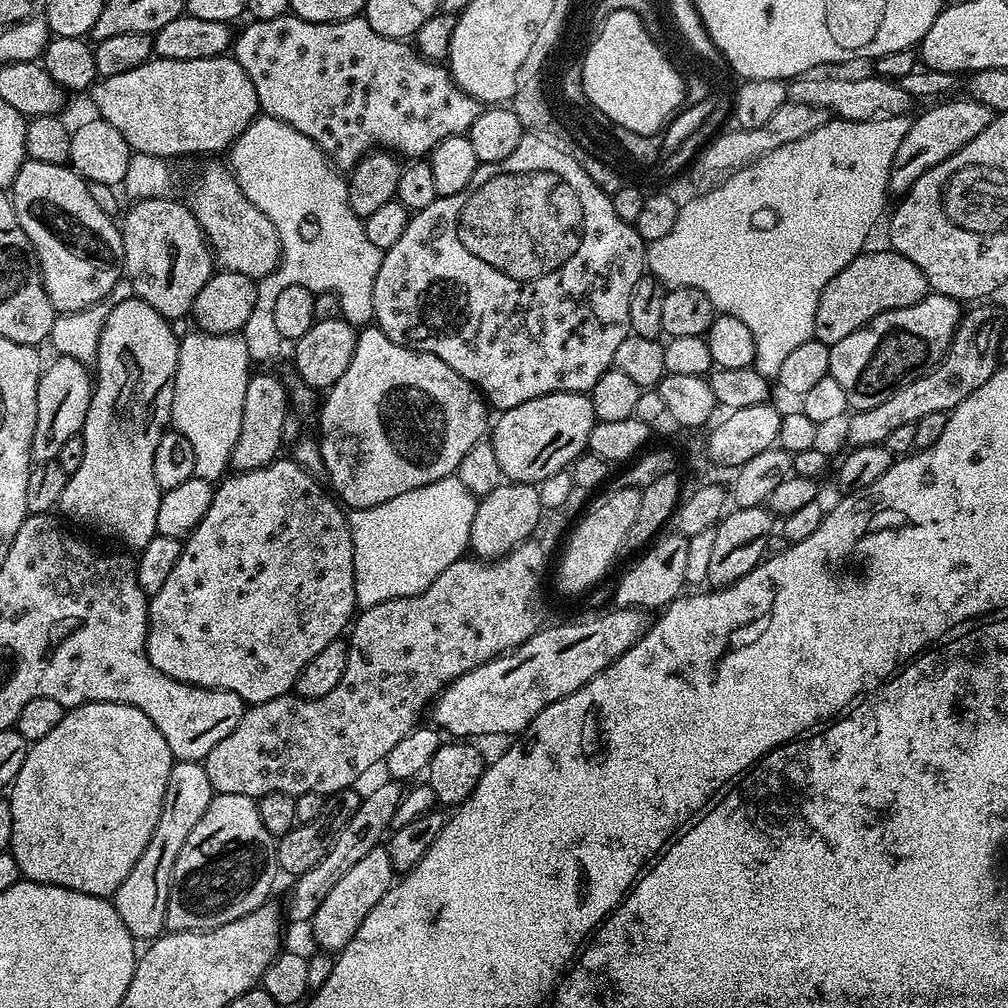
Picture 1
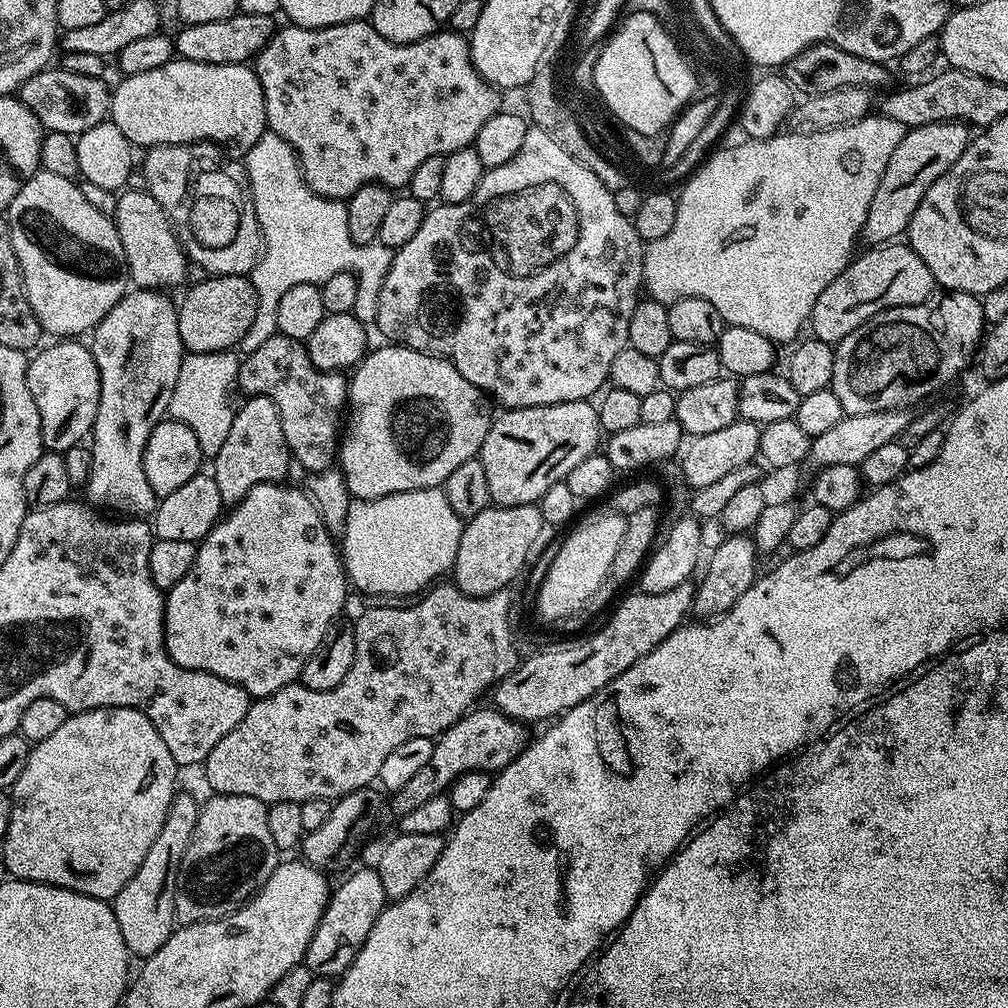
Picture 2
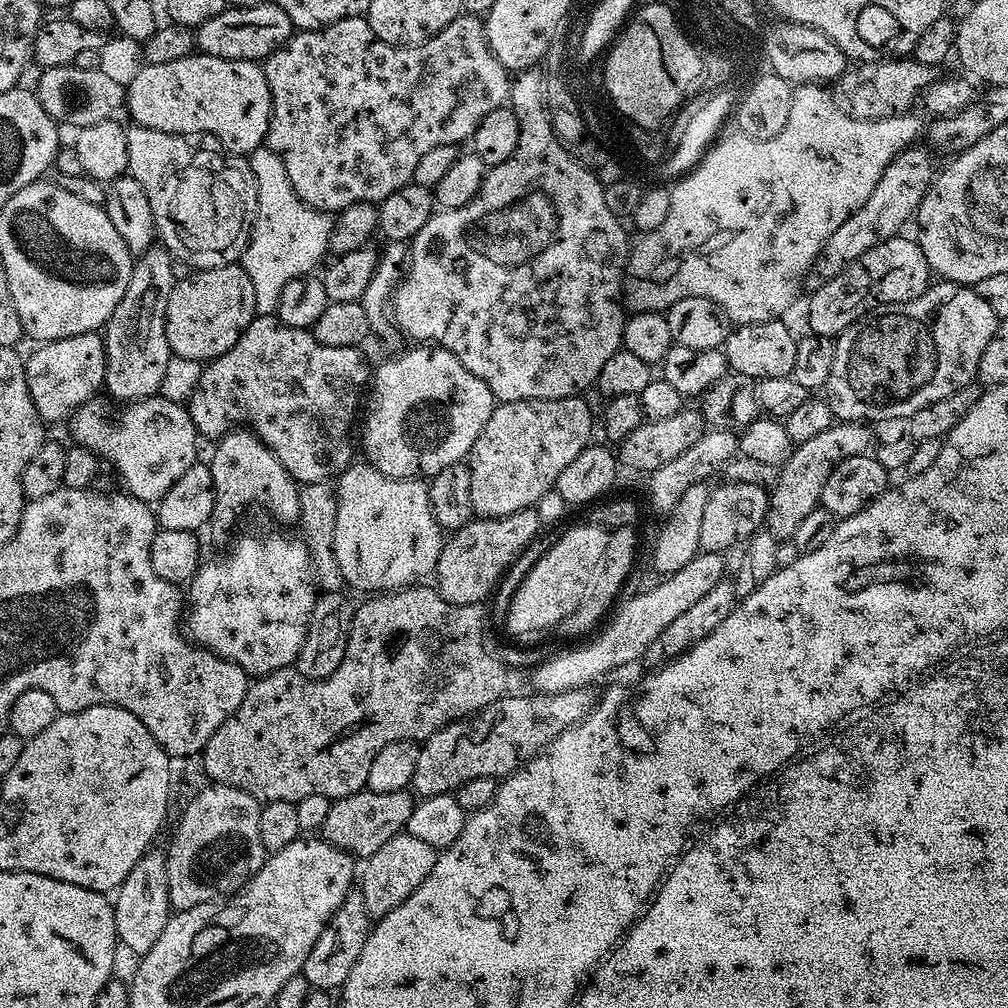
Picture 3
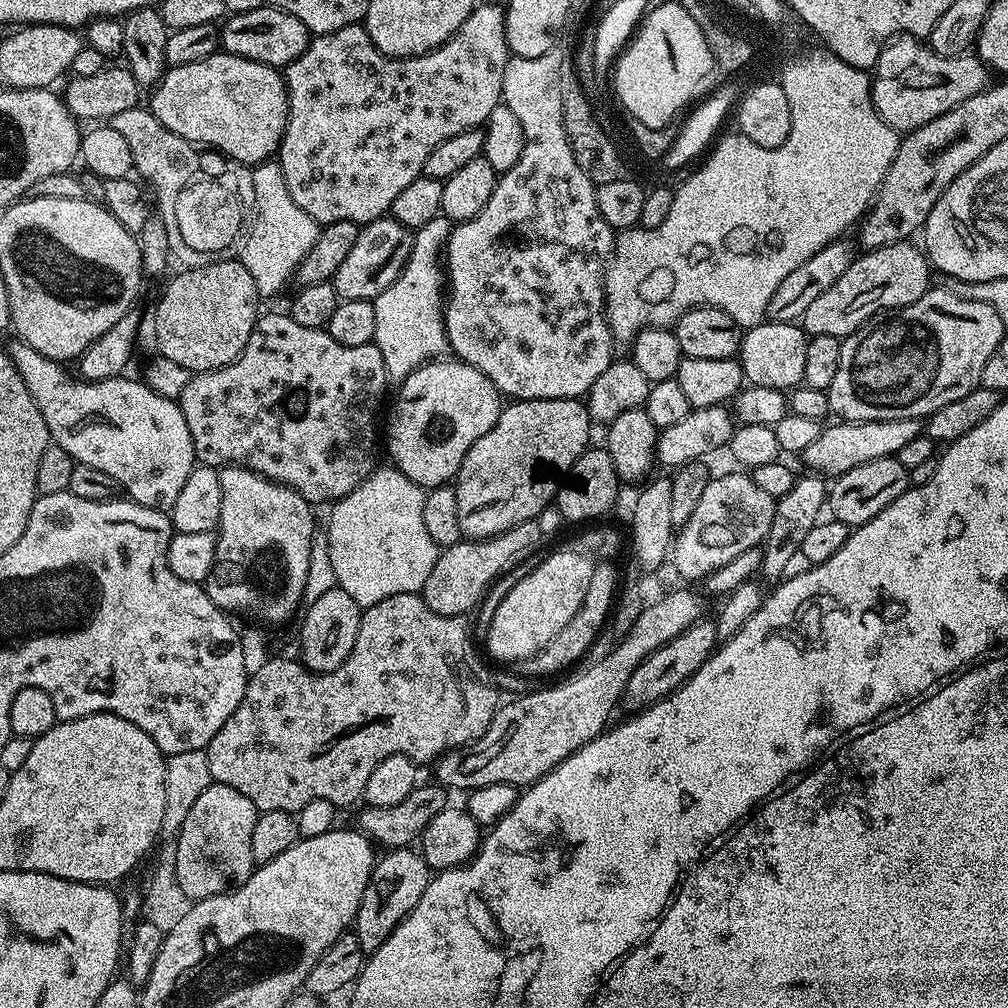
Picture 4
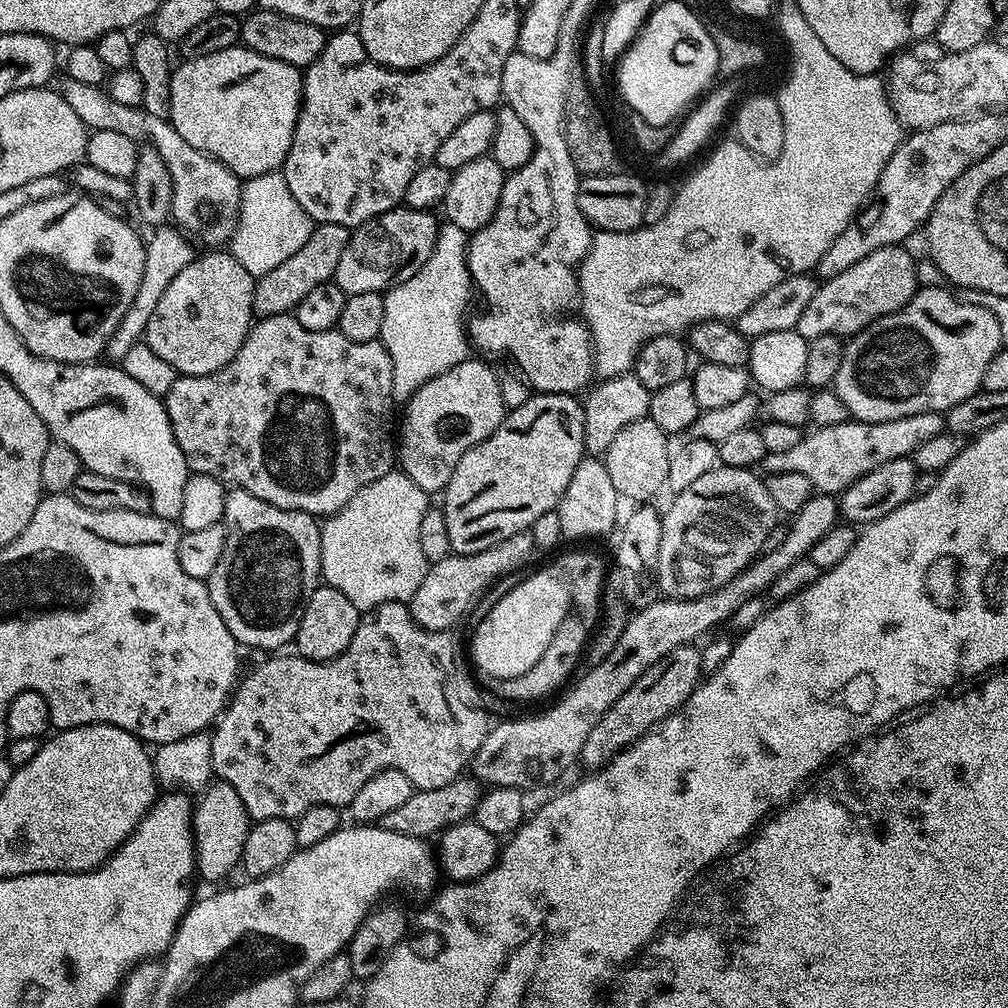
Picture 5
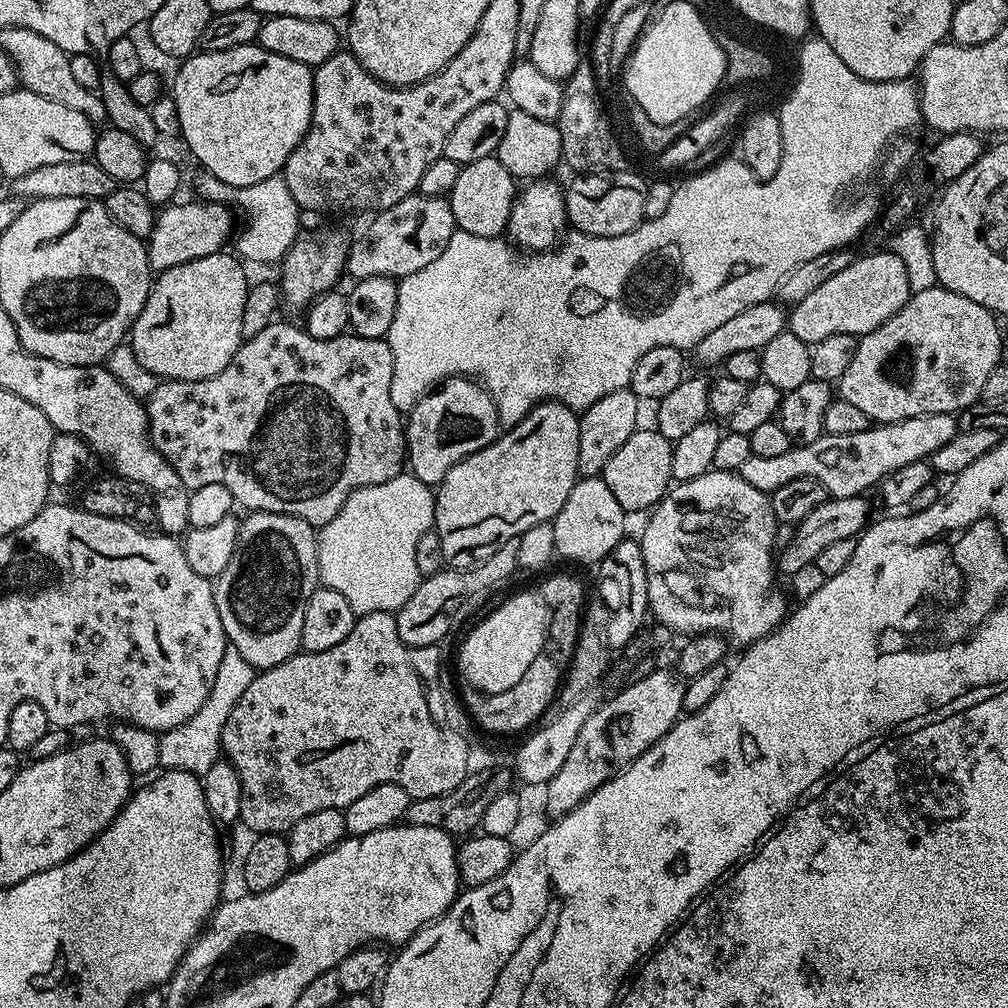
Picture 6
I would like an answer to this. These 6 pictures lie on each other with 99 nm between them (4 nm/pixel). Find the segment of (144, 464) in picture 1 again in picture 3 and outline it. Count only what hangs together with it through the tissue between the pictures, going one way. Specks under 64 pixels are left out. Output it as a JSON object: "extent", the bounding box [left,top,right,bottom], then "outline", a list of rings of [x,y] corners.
{"extent":[102,242,178,402],"outline":[[[159,242],[139,253],[132,266],[130,286],[126,286],[122,302],[114,306],[114,314],[110,314],[102,329],[106,350],[104,388],[119,402],[147,400],[157,395],[162,378],[166,378],[166,366],[173,357],[170,342],[166,342],[166,306],[178,279],[172,264],[172,253]]]}

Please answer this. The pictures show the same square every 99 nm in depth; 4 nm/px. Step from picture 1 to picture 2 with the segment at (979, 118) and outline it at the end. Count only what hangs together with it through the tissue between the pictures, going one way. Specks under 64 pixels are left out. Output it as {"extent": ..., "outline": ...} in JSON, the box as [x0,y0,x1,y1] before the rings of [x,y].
{"extent":[862,120,969,246],"outline":[[[954,120],[934,122],[905,131],[902,142],[898,142],[898,150],[894,150],[894,154],[890,154],[890,162],[886,162],[882,182],[878,182],[878,190],[874,190],[874,202],[870,202],[862,233],[863,239],[869,240],[869,245],[883,246],[907,233],[910,218],[914,218],[914,210],[918,210],[918,202],[922,202],[926,190],[934,186],[939,176],[949,172],[954,162],[958,162],[958,158],[962,158],[968,149],[968,132],[969,125]]]}

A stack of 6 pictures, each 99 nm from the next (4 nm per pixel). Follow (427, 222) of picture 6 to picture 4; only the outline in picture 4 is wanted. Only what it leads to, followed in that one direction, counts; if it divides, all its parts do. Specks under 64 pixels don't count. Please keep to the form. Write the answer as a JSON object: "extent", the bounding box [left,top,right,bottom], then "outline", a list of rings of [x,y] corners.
{"extent":[330,215,413,301],"outline":[[[391,215],[363,225],[358,234],[358,242],[350,246],[350,254],[342,261],[342,266],[333,274],[330,283],[336,288],[340,300],[375,301],[386,286],[390,286],[400,276],[412,253],[413,233],[406,226],[392,219]]]}

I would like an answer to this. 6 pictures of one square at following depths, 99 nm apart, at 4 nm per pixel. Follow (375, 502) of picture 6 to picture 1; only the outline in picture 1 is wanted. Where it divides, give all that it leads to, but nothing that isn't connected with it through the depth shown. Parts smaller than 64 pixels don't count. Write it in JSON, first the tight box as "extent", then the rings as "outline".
{"extent":[348,474,477,604],"outline":[[[453,474],[438,482],[406,490],[406,494],[390,498],[390,502],[355,509],[348,516],[348,525],[352,531],[356,598],[376,604],[376,598],[406,598],[426,590],[430,582],[434,582],[434,578],[438,578],[438,574],[446,570],[446,566],[461,559],[469,551],[470,526],[474,522],[477,503],[477,497],[472,496],[470,490],[466,490],[466,486],[462,486],[459,478]]]}

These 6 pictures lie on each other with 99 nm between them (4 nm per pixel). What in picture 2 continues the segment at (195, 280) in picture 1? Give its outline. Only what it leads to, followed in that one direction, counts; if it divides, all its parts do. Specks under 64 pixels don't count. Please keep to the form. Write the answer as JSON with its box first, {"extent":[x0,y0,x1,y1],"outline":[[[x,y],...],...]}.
{"extent":[116,187,190,290],"outline":[[[129,187],[116,197],[116,229],[122,238],[122,250],[126,254],[128,274],[136,288],[172,290],[188,276],[190,261],[184,255],[184,246],[168,215],[154,202],[152,195],[143,187]]]}

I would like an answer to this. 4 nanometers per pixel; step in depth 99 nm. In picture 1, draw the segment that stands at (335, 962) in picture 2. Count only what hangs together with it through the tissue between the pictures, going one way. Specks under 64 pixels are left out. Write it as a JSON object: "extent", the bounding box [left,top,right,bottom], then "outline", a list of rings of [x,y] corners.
{"extent":[310,846,394,954],"outline":[[[378,846],[370,850],[349,870],[336,885],[330,894],[326,894],[322,906],[312,915],[310,927],[312,936],[316,939],[315,947],[321,952],[338,954],[358,934],[358,926],[366,922],[366,914],[378,906],[378,898],[386,894],[394,883],[394,869],[390,862],[390,854],[387,847]]]}

